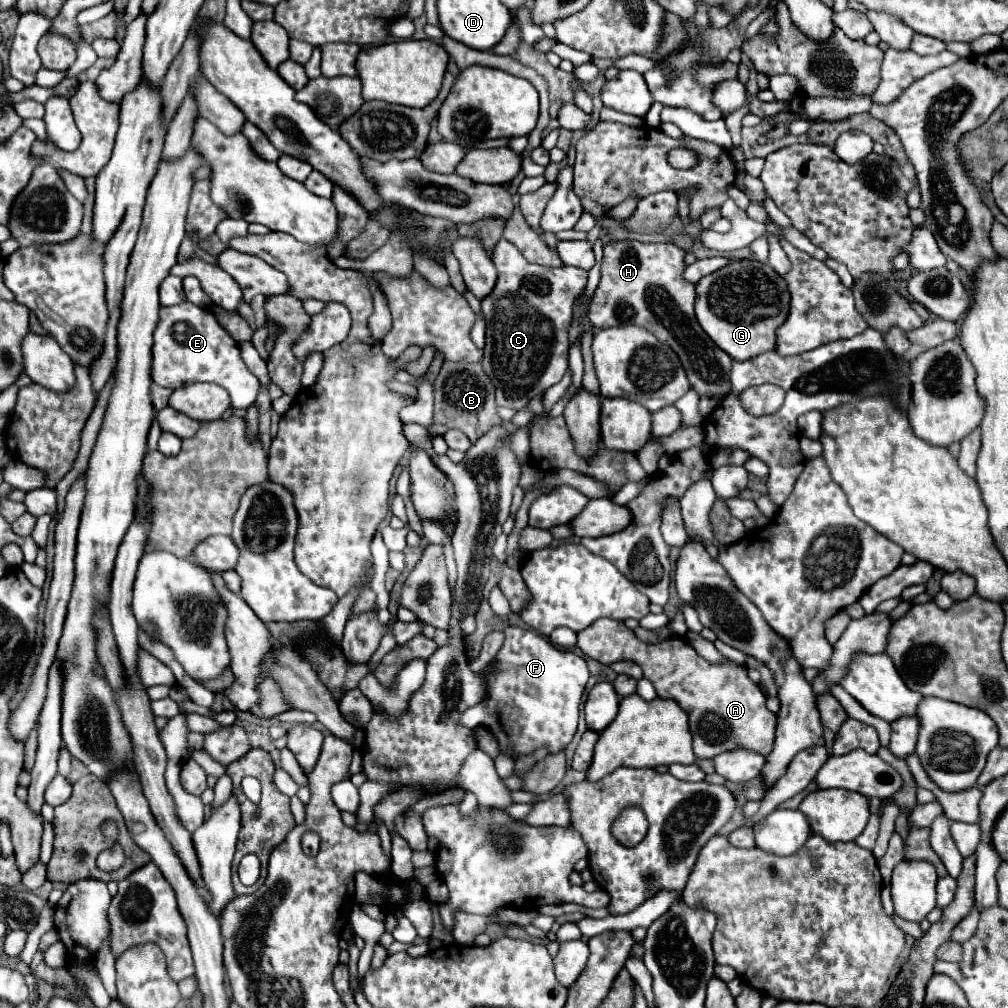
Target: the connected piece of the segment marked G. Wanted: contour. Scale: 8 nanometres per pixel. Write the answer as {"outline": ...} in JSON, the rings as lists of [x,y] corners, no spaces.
{"outline":[[[756,258],[736,260],[696,284],[696,318],[702,330],[734,360],[774,350],[776,328],[788,316],[790,294],[784,278]]]}

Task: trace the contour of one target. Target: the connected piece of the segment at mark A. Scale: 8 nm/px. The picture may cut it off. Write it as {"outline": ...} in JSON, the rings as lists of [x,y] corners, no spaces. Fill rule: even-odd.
{"outline":[[[600,618],[592,626],[588,626],[588,630],[580,632],[578,634],[578,648],[588,658],[598,660],[600,664],[614,664],[616,660],[638,662],[644,670],[644,678],[648,678],[654,684],[656,694],[660,698],[676,700],[678,706],[688,712],[696,758],[714,758],[714,756],[718,756],[726,750],[734,750],[734,748],[756,750],[764,756],[768,752],[772,752],[774,732],[776,732],[776,716],[766,708],[764,692],[760,690],[760,686],[756,682],[752,682],[746,676],[744,666],[740,666],[736,662],[730,662],[726,666],[714,666],[714,664],[706,662],[702,656],[698,656],[698,652],[684,638],[668,638],[660,644],[646,644],[646,642],[638,640],[636,634],[624,622],[612,620],[612,618]]]}

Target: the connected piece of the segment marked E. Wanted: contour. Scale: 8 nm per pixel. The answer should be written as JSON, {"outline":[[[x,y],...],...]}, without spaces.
{"outline":[[[190,302],[160,308],[160,320],[154,330],[152,380],[158,386],[180,388],[194,382],[216,382],[230,398],[232,408],[248,408],[256,400],[260,383],[244,364],[236,340],[218,324],[216,316]]]}

